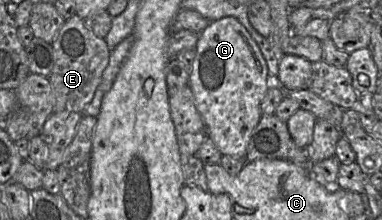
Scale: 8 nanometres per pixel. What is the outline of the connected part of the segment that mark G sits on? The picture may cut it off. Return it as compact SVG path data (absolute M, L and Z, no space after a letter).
M235 17L212 21L199 34L189 86L208 137L222 155L245 159L252 131L258 124L261 103L271 78L266 61L246 28Z

